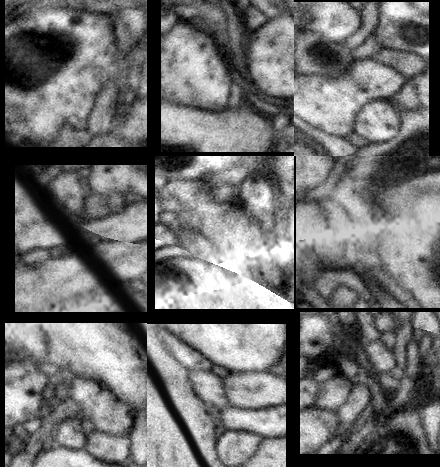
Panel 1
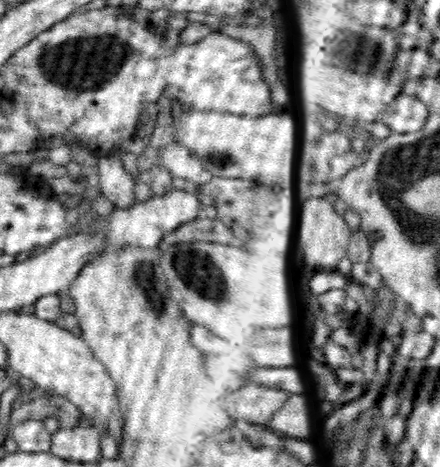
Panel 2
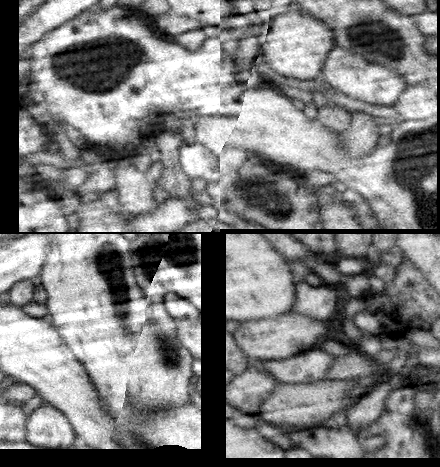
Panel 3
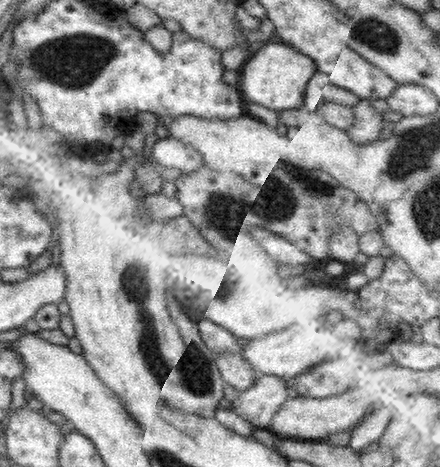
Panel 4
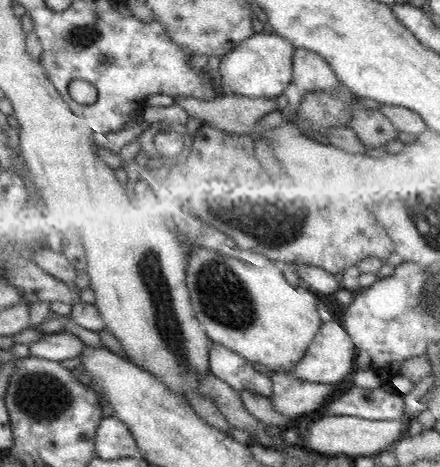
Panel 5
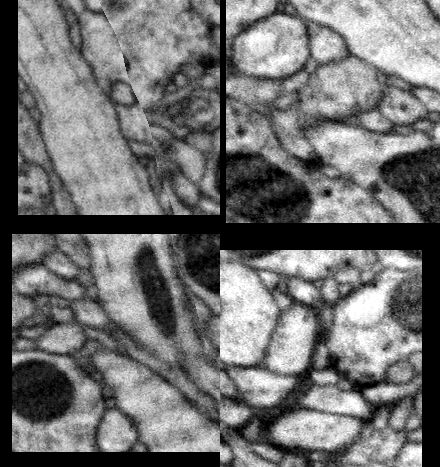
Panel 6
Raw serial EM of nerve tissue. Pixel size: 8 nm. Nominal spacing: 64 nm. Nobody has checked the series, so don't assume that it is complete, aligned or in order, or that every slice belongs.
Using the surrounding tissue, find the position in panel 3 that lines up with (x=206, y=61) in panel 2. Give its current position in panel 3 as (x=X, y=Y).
(x=208, y=66)

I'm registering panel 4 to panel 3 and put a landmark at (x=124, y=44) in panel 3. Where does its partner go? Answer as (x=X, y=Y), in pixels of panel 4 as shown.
(x=94, y=41)

